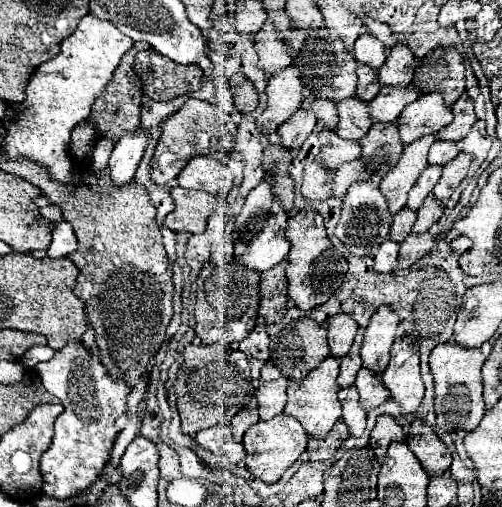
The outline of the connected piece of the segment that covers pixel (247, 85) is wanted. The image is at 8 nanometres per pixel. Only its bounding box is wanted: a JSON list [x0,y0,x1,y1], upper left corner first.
[230,75,258,115]

